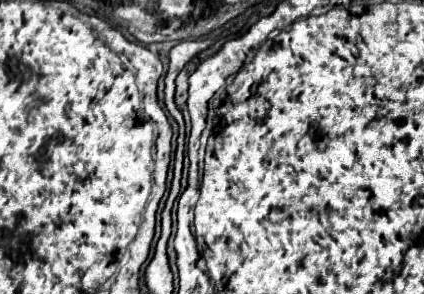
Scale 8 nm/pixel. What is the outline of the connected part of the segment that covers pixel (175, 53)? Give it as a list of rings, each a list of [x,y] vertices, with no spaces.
[[[205,38],[205,40],[187,40],[187,42],[179,42],[177,46],[171,48],[169,52],[169,72],[165,76],[165,106],[167,110],[171,112],[171,116],[177,120],[179,124],[179,136],[183,136],[183,116],[181,112],[177,110],[175,102],[173,102],[173,96],[175,96],[175,90],[173,90],[173,84],[175,84],[175,78],[177,74],[183,70],[183,66],[193,58],[197,56],[199,52],[203,52],[205,48],[209,48],[217,38]]]

